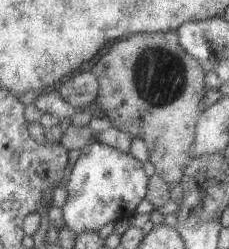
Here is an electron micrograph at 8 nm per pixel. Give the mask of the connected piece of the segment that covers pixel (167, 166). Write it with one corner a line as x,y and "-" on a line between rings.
168,30
165,32
152,32
152,33
141,33
132,34
128,38
123,40
118,40
114,45
109,47
108,52
102,54
100,60
94,65
91,72
97,77
99,83
99,92
97,98
95,99
96,104
98,104
99,109
104,111
105,115
111,121
112,127
120,131
124,131
126,134
130,135
132,139
134,137
140,137
145,141
148,148
149,161
155,167
155,173
166,180
166,183
171,187
171,185
180,184
183,180
184,170
189,164
191,157
191,151
193,150
193,143
195,142
195,125
197,124
200,114
206,109
203,99
206,95
208,87
206,85
205,71
193,55
190,55
179,42
179,35
177,30

